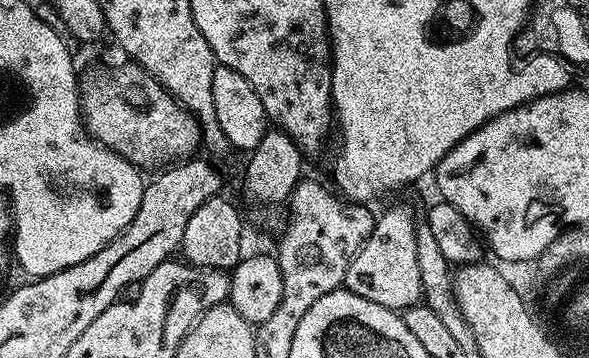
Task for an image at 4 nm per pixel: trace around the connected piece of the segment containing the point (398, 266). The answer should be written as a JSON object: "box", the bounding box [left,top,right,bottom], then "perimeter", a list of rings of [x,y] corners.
{"box":[344,209,423,311],"perimeter":[[[389,209],[385,214],[378,216],[373,222],[373,230],[367,240],[361,244],[361,250],[351,259],[351,263],[347,267],[347,275],[345,276],[344,288],[351,290],[355,295],[359,295],[363,299],[367,299],[371,303],[379,303],[379,307],[387,307],[394,311],[404,311],[410,309],[422,300],[423,290],[421,280],[419,279],[419,251],[417,250],[417,221],[405,209]]]}

